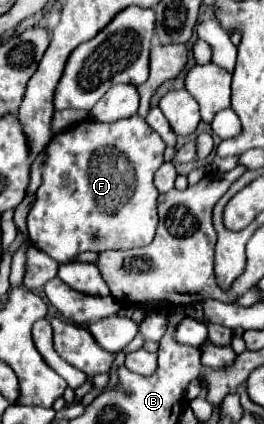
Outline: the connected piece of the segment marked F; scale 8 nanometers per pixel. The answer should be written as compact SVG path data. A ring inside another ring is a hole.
M137 114L119 122L101 124L83 120L65 132L59 132L47 144L47 160L43 166L43 182L37 190L37 200L27 216L31 244L59 264L73 260L81 252L129 250L149 246L157 230L157 196L153 174L163 164L165 142Z

